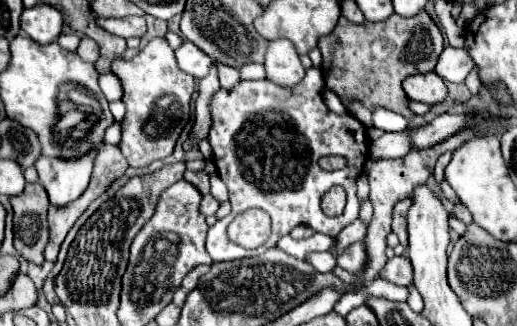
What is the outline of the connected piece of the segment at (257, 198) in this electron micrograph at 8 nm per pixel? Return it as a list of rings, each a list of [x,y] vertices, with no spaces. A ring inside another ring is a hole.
[[[310,68],[304,80],[292,88],[278,86],[270,80],[246,80],[238,82],[232,90],[216,92],[210,104],[212,128],[208,138],[214,150],[216,172],[226,182],[230,192],[232,212],[210,226],[206,250],[212,256],[212,262],[260,256],[268,248],[274,248],[276,242],[282,236],[290,234],[290,230],[298,224],[306,224],[316,232],[336,238],[344,226],[352,224],[358,218],[360,204],[356,198],[356,178],[368,158],[370,142],[366,136],[366,128],[354,116],[336,116],[326,108],[322,90],[322,72]],[[268,114],[274,114],[274,120],[268,120]],[[354,126],[358,128],[358,142],[354,138]],[[330,154],[344,156],[346,168],[334,172],[320,170],[318,158]],[[332,186],[342,186],[348,196],[344,214],[338,218],[324,216],[320,208],[320,198]],[[248,208],[262,208],[272,216],[272,236],[264,246],[256,250],[246,250],[230,242],[226,236],[226,226],[232,222],[232,218]]]

